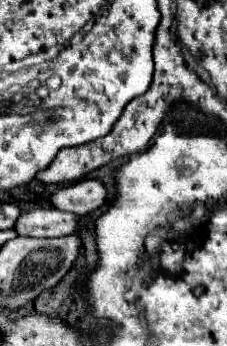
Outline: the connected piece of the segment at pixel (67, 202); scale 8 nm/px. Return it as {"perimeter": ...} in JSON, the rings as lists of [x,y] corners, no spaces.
{"perimeter":[[[82,179],[70,187],[62,187],[52,195],[52,205],[60,211],[86,215],[100,209],[108,199],[106,185],[100,179]]]}

